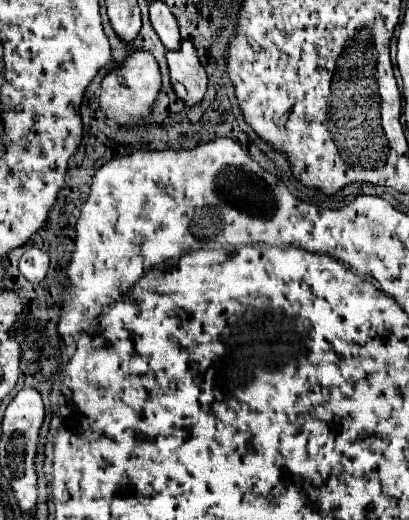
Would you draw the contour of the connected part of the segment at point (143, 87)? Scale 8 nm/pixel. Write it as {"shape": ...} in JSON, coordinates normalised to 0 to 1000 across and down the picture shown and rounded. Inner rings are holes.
{"shape":[[[330,100],[306,112],[301,127],[267,138],[247,158],[247,212],[267,231],[281,231],[301,246],[335,246],[374,215],[384,181],[394,173],[394,138],[379,112],[359,100]]]}

